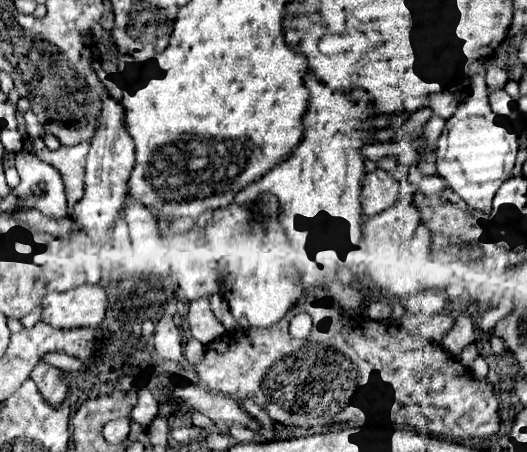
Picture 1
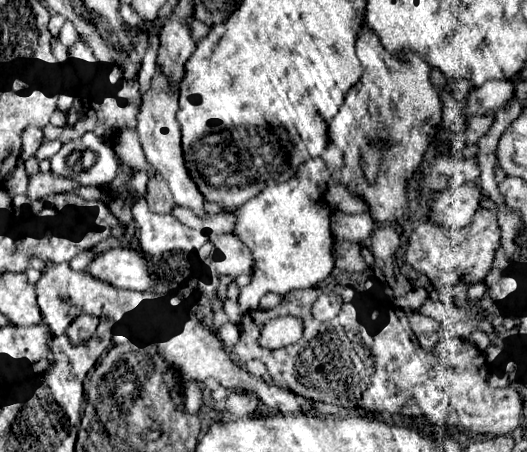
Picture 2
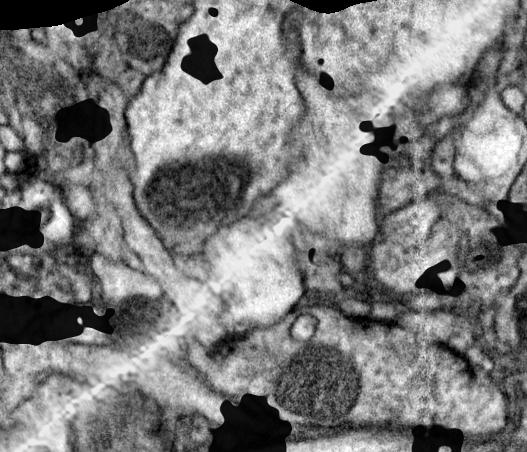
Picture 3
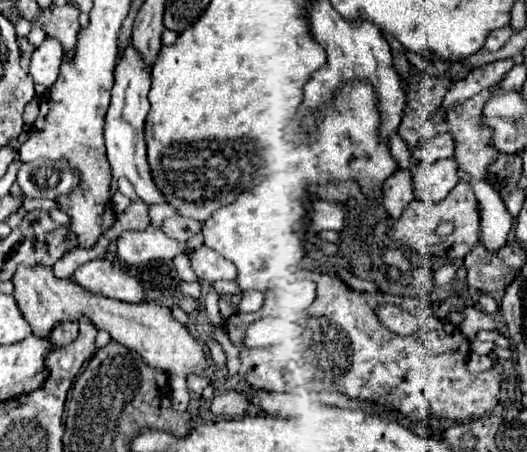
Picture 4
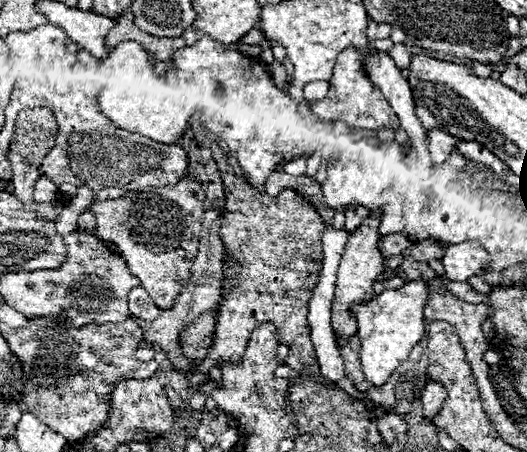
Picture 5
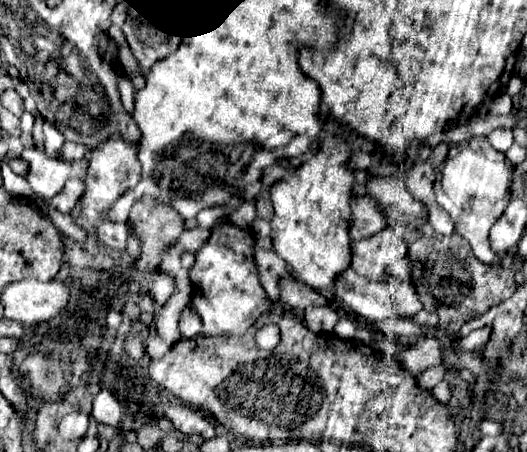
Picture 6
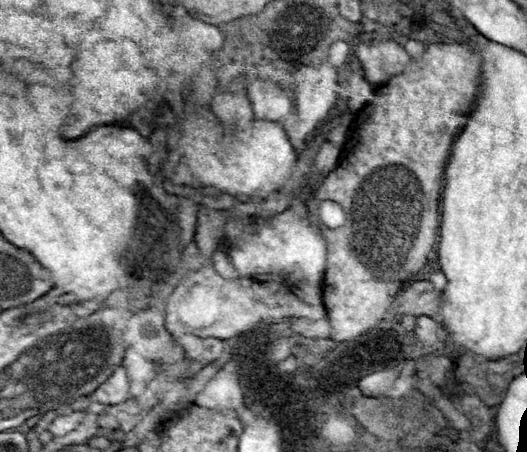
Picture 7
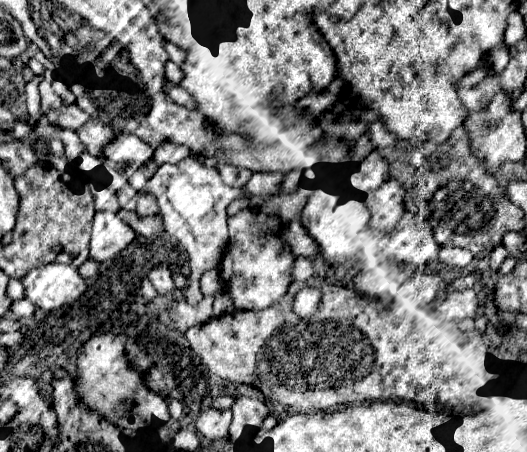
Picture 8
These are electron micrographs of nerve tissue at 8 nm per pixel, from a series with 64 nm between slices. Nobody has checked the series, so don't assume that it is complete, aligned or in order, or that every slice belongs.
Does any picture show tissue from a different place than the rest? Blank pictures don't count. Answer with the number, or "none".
5

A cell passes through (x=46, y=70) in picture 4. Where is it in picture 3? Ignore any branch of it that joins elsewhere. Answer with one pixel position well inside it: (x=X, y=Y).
(x=33, y=133)

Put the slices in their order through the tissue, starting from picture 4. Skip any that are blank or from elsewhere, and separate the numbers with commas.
4, 2, 3, 1, 6, 7, 8

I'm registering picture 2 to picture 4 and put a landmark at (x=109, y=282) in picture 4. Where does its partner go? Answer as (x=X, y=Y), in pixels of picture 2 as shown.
(x=131, y=272)

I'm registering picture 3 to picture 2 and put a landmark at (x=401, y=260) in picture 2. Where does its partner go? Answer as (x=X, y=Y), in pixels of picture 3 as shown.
(x=372, y=275)

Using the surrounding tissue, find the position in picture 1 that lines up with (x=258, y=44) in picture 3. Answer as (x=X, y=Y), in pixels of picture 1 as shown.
(x=259, y=31)

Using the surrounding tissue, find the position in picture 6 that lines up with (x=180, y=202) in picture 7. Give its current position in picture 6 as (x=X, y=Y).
(x=254, y=184)

